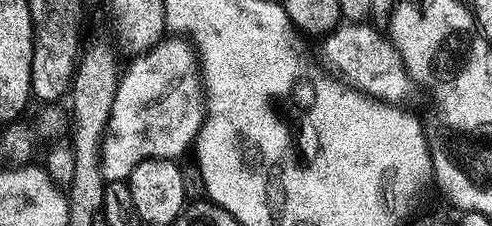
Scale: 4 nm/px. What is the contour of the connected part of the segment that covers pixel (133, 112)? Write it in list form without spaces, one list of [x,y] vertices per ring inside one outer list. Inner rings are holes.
[[[167,37],[131,62],[127,70],[125,67],[121,71],[102,140],[102,176],[107,183],[126,182],[136,164],[149,158],[181,159],[181,154],[193,147],[204,117],[200,68],[185,41]]]

